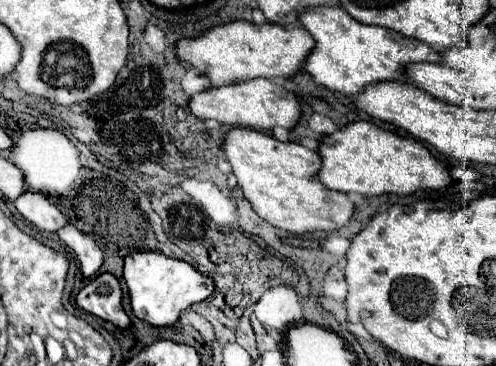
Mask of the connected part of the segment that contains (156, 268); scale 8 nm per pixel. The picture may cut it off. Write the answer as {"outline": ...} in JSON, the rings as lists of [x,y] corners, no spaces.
{"outline":[[[154,250],[128,254],[124,258],[124,280],[130,290],[134,316],[152,326],[172,326],[184,308],[206,300],[214,290],[212,280],[194,270],[188,262],[168,258]]]}

